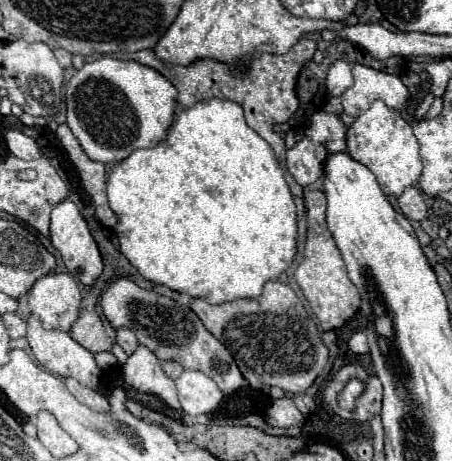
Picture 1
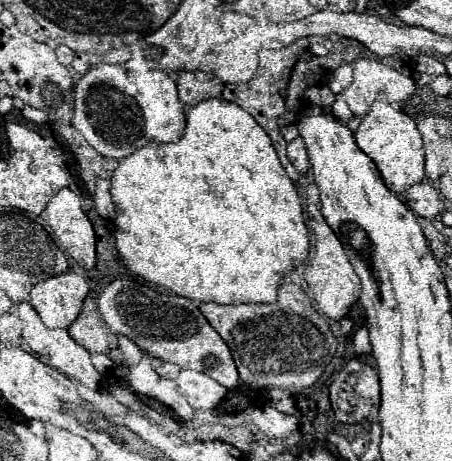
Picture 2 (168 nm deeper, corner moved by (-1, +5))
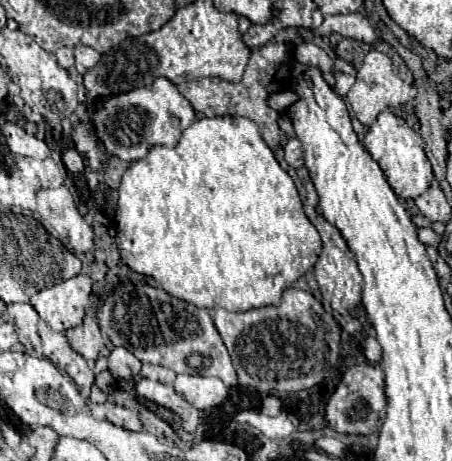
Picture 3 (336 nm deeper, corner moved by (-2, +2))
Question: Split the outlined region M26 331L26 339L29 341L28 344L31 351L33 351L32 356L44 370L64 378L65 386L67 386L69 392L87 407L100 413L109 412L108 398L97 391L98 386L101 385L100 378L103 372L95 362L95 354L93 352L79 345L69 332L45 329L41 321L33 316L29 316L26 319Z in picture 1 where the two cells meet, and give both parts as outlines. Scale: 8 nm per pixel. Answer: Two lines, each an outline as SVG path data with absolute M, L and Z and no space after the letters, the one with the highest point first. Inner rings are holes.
M33 316L26 319L26 331L26 339L29 341L31 351L33 351L32 356L44 370L61 378L72 377L85 387L93 390L98 389L98 386L101 385L100 378L103 372L95 362L95 354L79 345L69 332L57 329L47 330L41 321Z
M72 377L64 378L65 386L69 392L76 397L84 405L99 411L100 413L108 413L110 410L108 398L100 394L97 390L81 385L79 381Z

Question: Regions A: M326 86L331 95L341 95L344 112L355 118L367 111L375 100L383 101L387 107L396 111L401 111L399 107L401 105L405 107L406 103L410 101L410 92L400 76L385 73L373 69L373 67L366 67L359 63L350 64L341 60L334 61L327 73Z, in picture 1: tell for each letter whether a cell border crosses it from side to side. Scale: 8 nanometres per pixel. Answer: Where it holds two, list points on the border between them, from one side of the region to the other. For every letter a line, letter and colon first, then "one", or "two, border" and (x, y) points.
A: two, border (352, 64), (351, 74), (353, 81), (342, 95)

